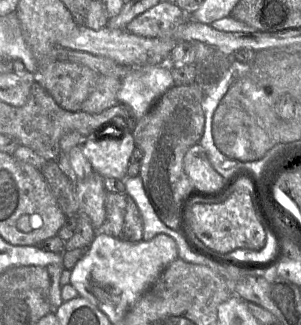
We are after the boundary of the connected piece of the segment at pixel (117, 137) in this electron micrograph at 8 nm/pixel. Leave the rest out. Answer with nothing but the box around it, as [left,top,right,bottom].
[81,129,135,181]

